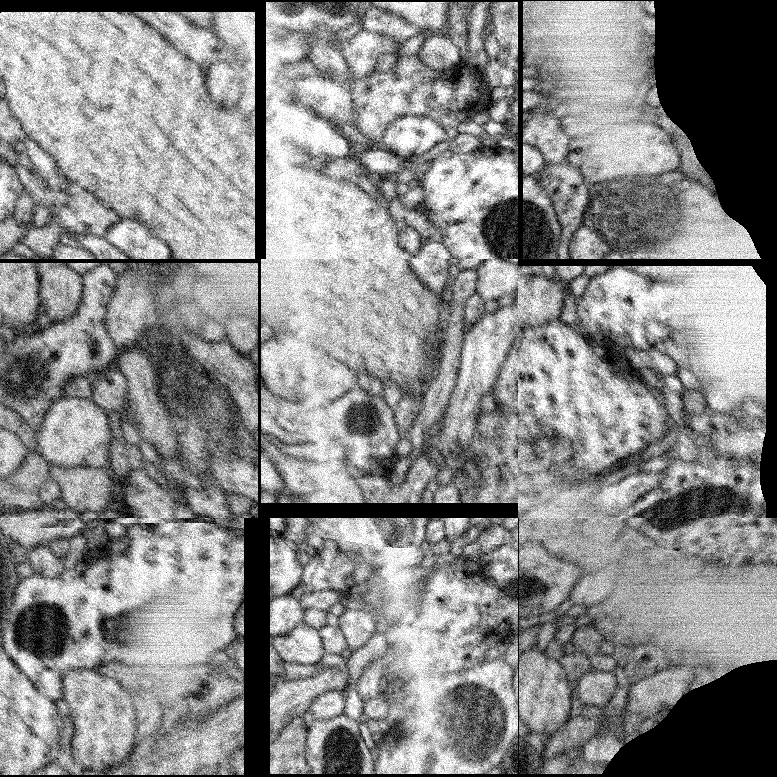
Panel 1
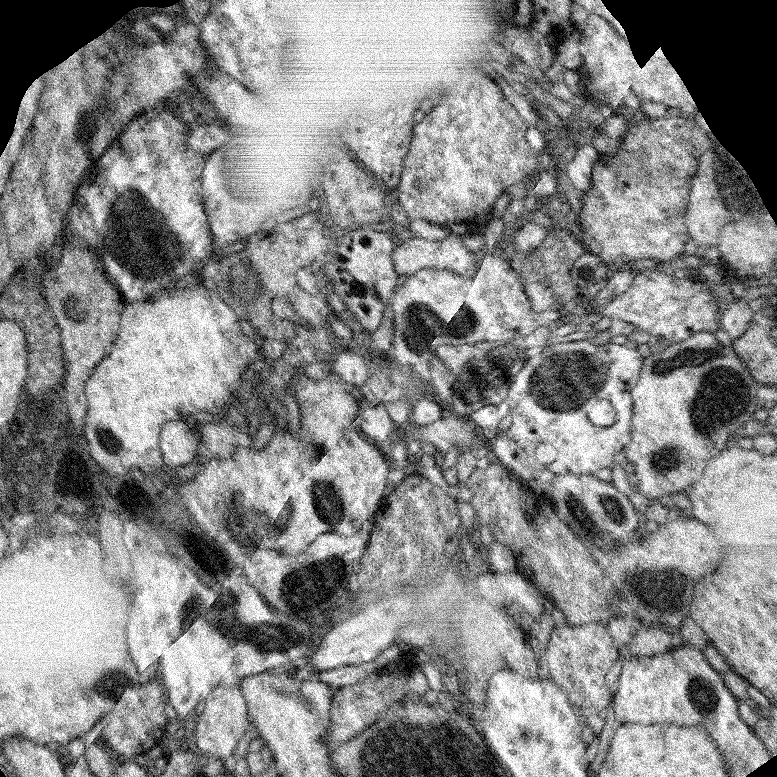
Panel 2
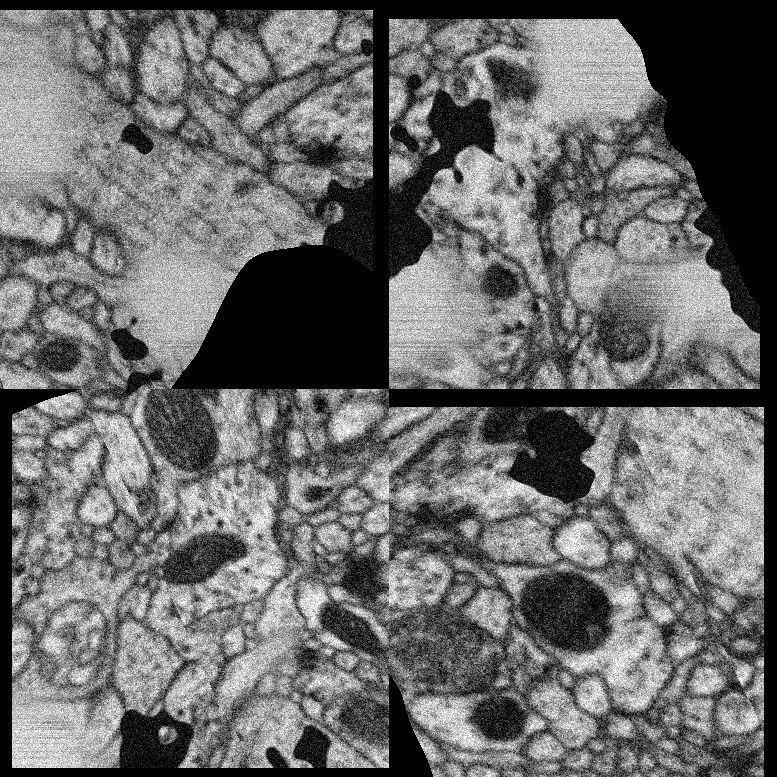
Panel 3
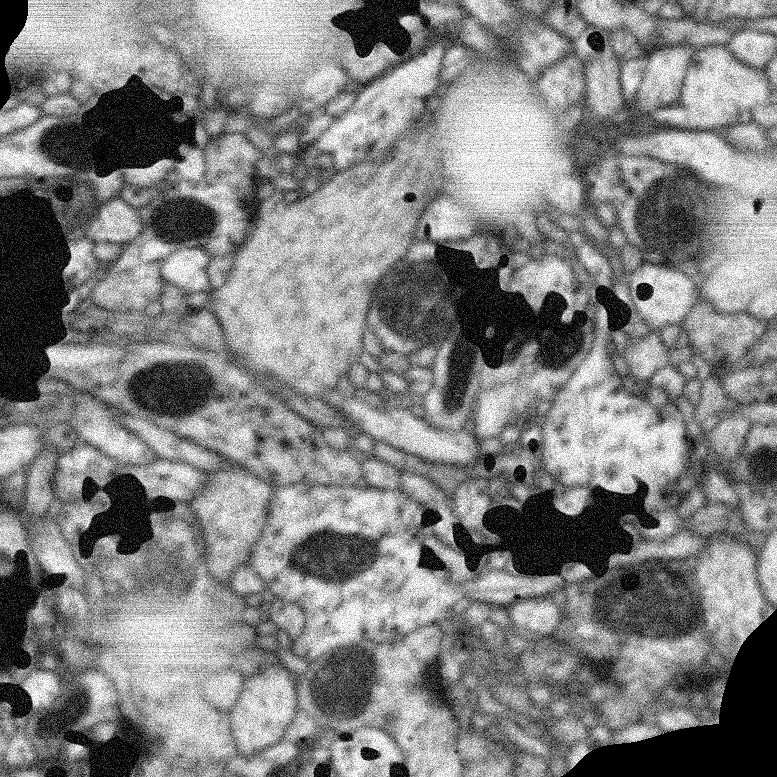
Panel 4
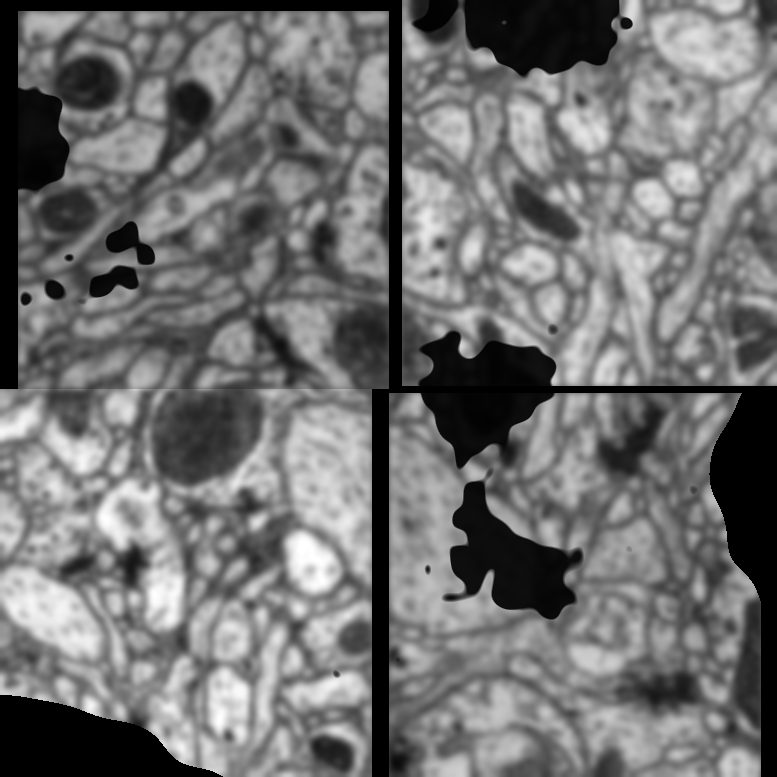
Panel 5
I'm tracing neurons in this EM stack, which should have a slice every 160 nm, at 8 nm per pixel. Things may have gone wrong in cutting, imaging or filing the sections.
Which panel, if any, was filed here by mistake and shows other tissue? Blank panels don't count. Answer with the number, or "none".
2

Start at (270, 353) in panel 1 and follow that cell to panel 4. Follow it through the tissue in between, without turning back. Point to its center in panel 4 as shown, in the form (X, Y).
(442, 219)

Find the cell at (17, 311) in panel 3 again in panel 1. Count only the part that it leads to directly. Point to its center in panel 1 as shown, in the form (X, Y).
(360, 53)

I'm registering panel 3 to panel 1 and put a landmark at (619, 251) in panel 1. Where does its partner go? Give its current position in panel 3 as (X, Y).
(447, 610)

